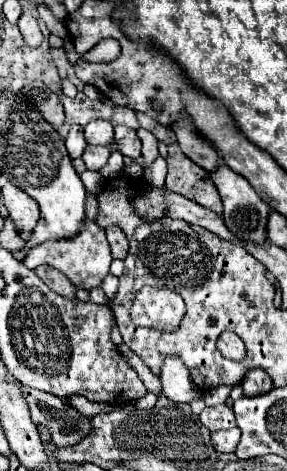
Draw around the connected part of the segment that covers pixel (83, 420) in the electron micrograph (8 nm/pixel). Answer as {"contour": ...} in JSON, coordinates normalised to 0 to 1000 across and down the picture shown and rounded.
{"contour":[[[80,817],[73,826],[108,873],[108,890],[122,898],[157,898],[178,911],[185,941],[199,949],[268,945],[317,915],[317,890],[247,864],[233,868],[220,847]]]}

